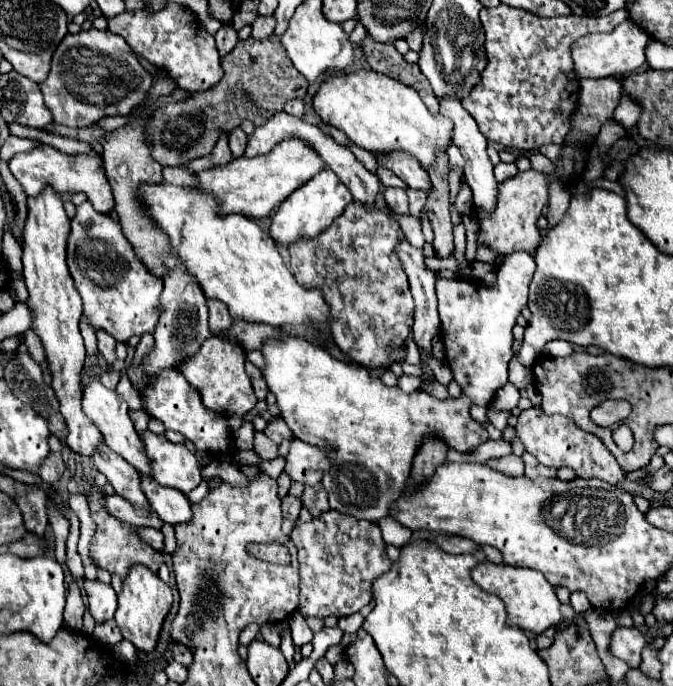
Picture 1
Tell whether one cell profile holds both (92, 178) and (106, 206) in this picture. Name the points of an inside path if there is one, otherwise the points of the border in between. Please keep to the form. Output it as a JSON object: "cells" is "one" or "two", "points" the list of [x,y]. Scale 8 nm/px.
{"cells":"one","points":[[96,195]]}

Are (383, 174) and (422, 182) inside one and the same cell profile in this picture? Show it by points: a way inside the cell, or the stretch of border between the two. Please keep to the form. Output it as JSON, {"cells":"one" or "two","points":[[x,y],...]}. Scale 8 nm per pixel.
{"cells":"two","points":[[380,166],[387,168],[388,170],[391,170],[394,174],[397,174],[402,180],[404,180],[404,182],[406,182],[406,184],[409,187]]}

